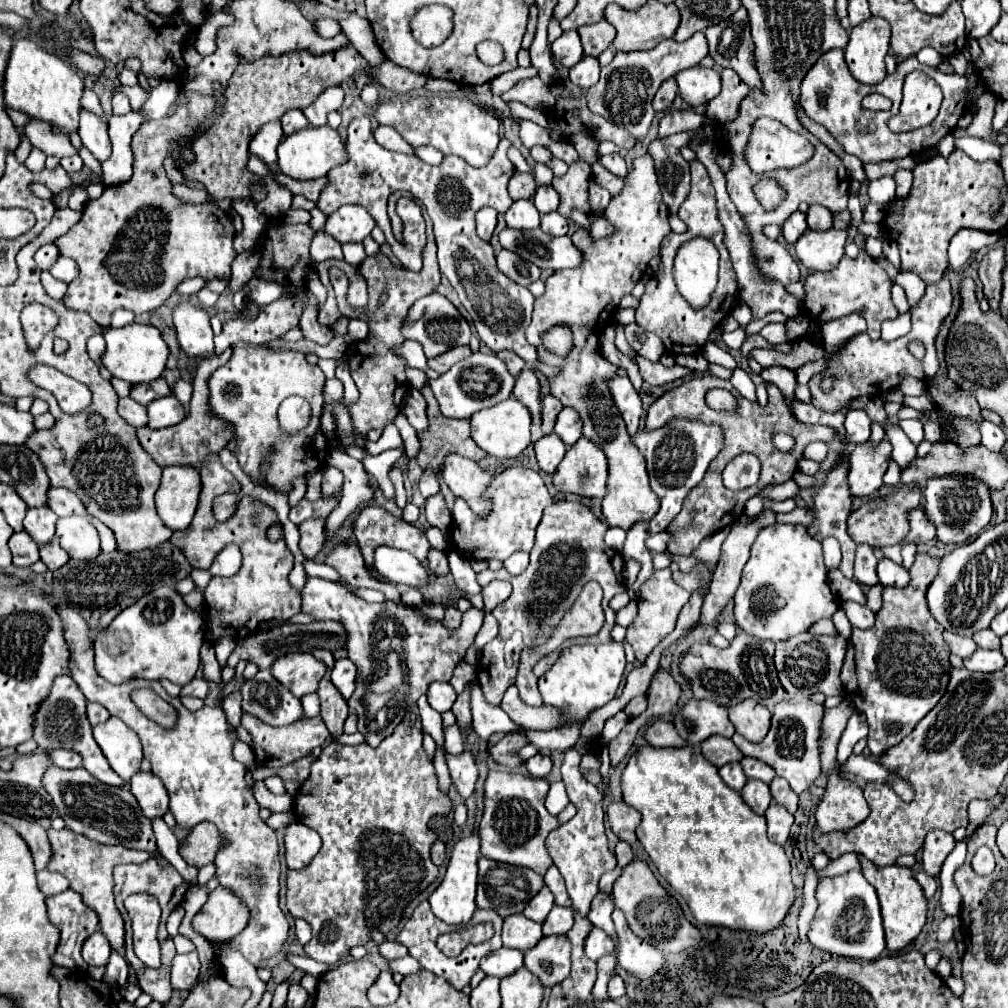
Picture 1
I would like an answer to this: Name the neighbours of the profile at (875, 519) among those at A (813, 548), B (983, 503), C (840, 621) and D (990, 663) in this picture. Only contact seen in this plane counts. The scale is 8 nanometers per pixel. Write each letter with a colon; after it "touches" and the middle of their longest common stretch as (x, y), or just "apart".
A: apart
B: touches (922, 495)
C: apart
D: apart

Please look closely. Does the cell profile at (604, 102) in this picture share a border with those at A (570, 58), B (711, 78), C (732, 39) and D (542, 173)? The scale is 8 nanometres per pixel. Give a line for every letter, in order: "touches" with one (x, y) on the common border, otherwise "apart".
A: apart
B: touches (685, 68)
C: touches (707, 42)
D: apart

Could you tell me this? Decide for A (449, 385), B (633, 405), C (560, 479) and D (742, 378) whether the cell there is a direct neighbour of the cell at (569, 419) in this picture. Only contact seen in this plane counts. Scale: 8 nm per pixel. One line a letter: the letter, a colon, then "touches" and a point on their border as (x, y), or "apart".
A: apart
B: apart
C: touches (575, 442)
D: apart

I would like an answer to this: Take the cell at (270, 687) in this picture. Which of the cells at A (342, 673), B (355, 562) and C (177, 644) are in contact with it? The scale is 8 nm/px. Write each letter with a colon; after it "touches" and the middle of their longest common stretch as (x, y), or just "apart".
A: apart
B: apart
C: apart

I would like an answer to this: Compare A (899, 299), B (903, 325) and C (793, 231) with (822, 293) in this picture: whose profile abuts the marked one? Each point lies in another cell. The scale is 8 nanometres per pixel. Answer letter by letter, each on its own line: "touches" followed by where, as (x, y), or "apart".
A: touches (892, 301)
B: touches (884, 321)
C: apart

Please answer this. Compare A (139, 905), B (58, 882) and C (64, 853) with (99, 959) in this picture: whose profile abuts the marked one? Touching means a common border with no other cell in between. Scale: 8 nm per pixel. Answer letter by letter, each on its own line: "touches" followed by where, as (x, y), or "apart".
A: apart
B: apart
C: touches (107, 939)

